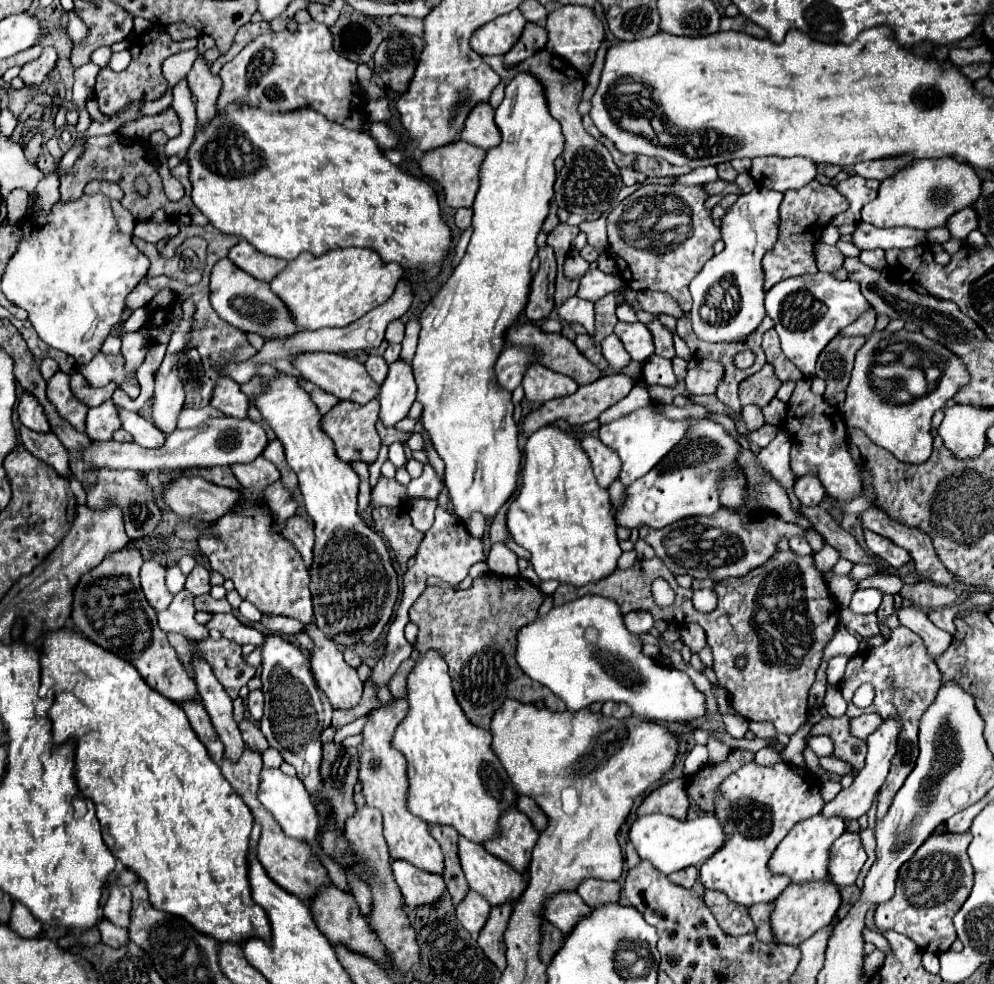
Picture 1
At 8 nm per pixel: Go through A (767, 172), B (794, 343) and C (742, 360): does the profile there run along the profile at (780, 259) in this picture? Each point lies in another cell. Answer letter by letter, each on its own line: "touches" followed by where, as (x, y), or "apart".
A: touches (799, 187)
B: touches (790, 277)
C: apart

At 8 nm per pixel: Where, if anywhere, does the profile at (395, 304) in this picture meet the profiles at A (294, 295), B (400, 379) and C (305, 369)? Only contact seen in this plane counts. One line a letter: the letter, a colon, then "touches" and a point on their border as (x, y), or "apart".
A: touches (359, 318)
B: apart
C: touches (322, 351)

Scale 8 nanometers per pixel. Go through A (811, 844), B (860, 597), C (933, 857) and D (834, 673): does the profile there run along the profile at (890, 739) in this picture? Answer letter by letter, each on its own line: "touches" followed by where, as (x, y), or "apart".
A: touches (832, 817)
B: apart
C: apart
D: apart

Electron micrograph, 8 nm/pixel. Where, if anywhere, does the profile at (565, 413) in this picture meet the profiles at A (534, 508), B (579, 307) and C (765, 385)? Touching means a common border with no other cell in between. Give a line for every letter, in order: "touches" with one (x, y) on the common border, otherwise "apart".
A: touches (539, 428)
B: apart
C: apart

